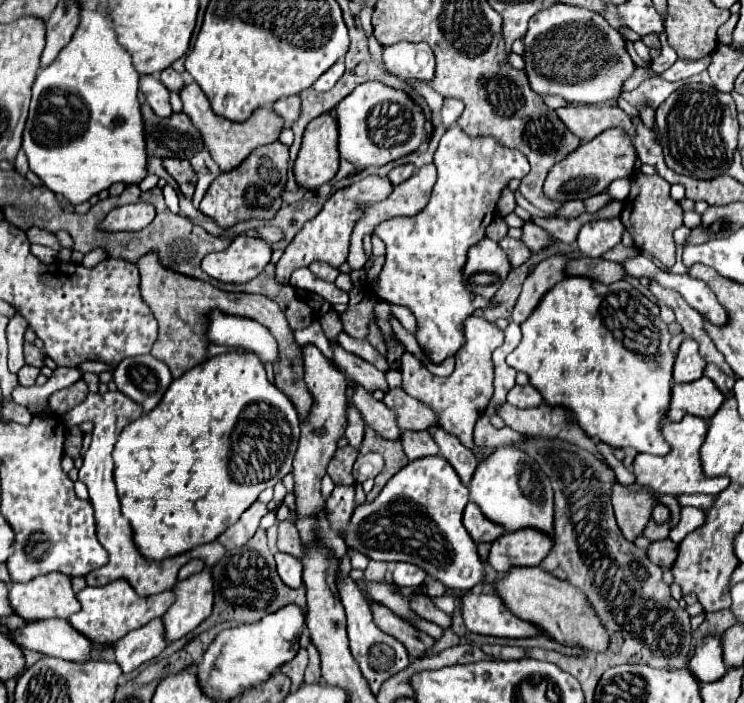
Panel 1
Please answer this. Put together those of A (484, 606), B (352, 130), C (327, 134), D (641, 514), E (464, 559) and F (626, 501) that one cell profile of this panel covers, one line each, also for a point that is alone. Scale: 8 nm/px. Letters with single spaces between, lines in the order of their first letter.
A
B
C
D F
E

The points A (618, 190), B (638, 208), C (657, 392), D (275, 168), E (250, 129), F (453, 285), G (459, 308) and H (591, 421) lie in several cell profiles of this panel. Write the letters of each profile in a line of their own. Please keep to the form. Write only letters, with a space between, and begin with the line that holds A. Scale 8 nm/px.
A
B
C H
D
E
F G

